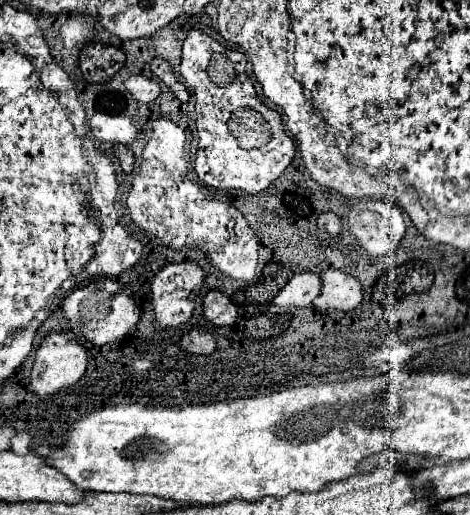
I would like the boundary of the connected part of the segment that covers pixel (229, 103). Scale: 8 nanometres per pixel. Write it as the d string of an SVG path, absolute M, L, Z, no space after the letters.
M189 31L183 43L181 77L195 97L199 131L195 171L211 187L243 189L253 195L265 191L291 165L295 143L285 133L281 115L259 99L245 65L243 53L219 45L203 31Z

